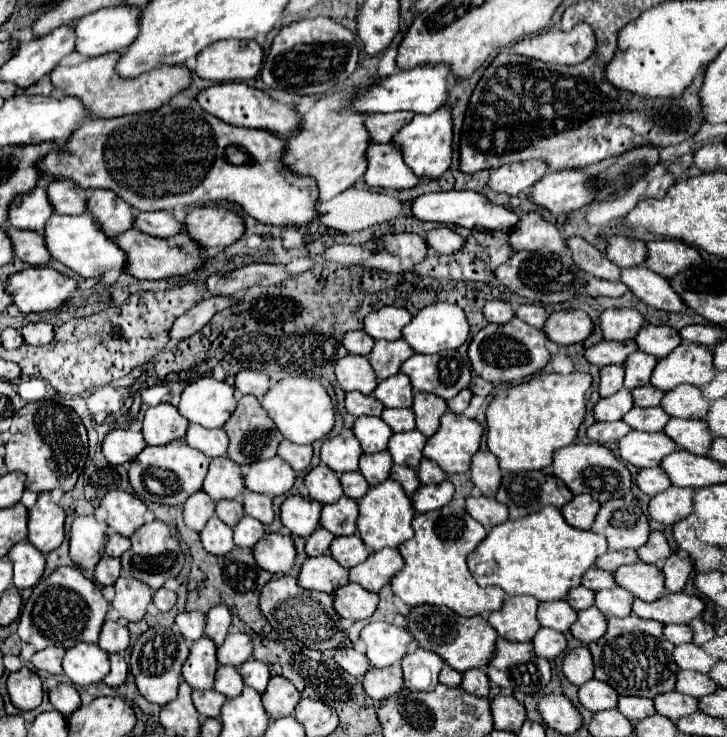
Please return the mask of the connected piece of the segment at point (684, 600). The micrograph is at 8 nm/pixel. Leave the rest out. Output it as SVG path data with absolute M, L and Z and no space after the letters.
M685 592L679 594L665 594L655 602L633 602L633 614L639 618L657 620L661 624L687 624L695 616L703 612L705 604L697 596L689 596Z

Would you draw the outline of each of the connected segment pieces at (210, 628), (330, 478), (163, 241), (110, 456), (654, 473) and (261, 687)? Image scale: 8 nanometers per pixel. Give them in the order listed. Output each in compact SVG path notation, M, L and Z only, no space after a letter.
M223 604L213 606L205 616L205 636L211 638L215 642L215 646L221 646L229 624L231 624L231 614L229 614L227 606L223 606Z
M319 464L317 468L311 468L305 474L305 486L309 490L309 496L321 504L333 504L341 498L343 488L339 484L337 474L327 468L325 464Z
M131 228L113 240L117 240L117 246L121 246L127 252L125 270L139 280L165 280L165 278L173 278L173 276L187 276L187 274L203 268L207 262L207 256L209 256L207 250L197 248L197 244L193 244L193 240L189 240L189 236L185 236L185 232L171 236L171 238L155 238L155 236L145 236L137 228Z
M115 428L103 438L103 456L111 464L125 464L137 458L137 454L145 448L145 440L141 432Z
M641 468L637 472L635 482L637 482L639 490L649 494L649 496L655 496L657 492L663 492L665 488L671 486L667 474L661 468Z
M249 658L245 664L241 664L239 674L241 674L241 678L243 678L243 682L245 682L247 686L255 688L255 690L261 692L261 694L265 692L267 682L269 682L269 678L271 678L267 664L263 664L261 660L255 660L255 658Z

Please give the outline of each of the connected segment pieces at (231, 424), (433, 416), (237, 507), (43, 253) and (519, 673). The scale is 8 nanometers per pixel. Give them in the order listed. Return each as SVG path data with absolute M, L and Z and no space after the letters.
M239 396L237 400L237 408L233 412L233 416L225 422L223 430L229 436L229 448L227 448L227 456L237 462L237 464L251 464L251 462L261 462L261 460L269 460L277 454L277 446L283 440L283 434L275 428L273 420L267 416L267 412L263 410L261 402L253 396Z
M415 392L413 396L413 406L411 410L415 412L415 422L417 430L423 436L433 436L439 428L439 418L447 412L447 402L435 394L427 392Z
M219 500L219 502L215 502L215 514L225 524L235 526L241 520L241 516L245 514L245 510L243 510L243 504L237 500Z
M9 226L7 234L13 242L13 250L19 260L33 266L45 266L53 262L53 256L49 256L49 250L45 248L45 240L41 240L39 232L29 232Z
M499 638L495 654L487 664L487 676L499 688L519 688L523 694L533 694L549 684L551 666L533 652L531 642L519 644Z

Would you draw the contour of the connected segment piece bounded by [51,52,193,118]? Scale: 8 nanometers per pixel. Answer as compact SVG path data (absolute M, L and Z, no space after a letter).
M111 52L97 58L87 58L77 66L57 66L51 72L51 82L57 90L65 90L69 96L79 96L85 108L93 116L101 118L117 118L125 114L151 112L167 104L179 92L187 90L193 82L193 72L185 64L177 64L177 68L153 68L153 72L145 72L145 76L137 76L137 80L121 80L115 74L115 64L121 58L121 52Z

